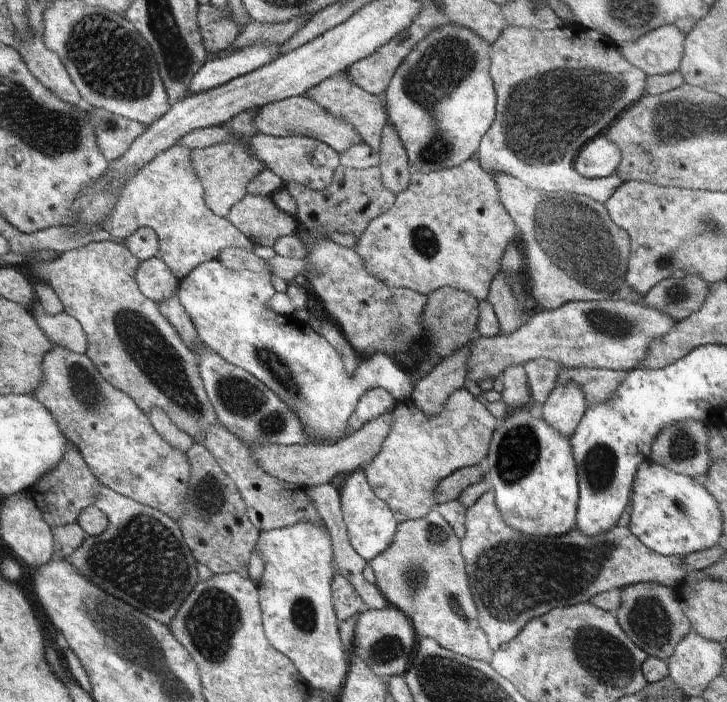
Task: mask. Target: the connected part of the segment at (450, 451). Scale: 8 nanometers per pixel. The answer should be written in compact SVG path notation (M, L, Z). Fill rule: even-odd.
M466 388L454 391L435 417L423 413L411 400L396 402L390 434L383 442L378 456L369 465L364 466L362 472L372 492L390 507L398 523L421 519L436 504L433 492L443 478L458 469L477 466L482 458L486 458L491 438L499 425L500 420L496 419Z

